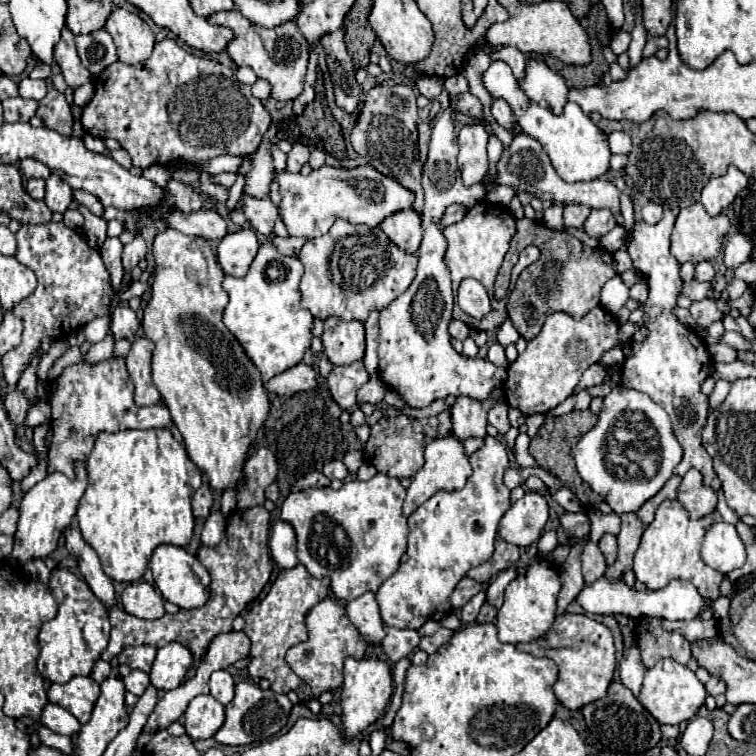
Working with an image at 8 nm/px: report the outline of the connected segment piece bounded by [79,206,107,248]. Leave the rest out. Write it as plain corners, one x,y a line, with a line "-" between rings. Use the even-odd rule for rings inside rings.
79,206
79,212
81,212
83,218
85,218
83,228
85,228
85,234
87,234
87,238
89,238
89,244
91,244
93,248
99,248
99,246
105,242
105,238
107,238
107,234
105,234
107,222
105,222
103,218
97,218
95,214
91,214
85,206

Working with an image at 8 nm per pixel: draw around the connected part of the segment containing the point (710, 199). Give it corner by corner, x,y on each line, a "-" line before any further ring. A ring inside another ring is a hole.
729,166
723,176
713,178
701,192
701,204
705,206
707,214
717,216
721,214
733,200
735,196
747,186
747,176
737,170
735,166

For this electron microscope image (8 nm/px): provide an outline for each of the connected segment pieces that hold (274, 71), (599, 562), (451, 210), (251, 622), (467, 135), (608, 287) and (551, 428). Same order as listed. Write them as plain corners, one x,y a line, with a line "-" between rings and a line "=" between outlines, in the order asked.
239,10
215,12
207,20
211,24
229,26
235,32
235,38
227,44
229,58
237,66
253,68
253,72
259,78
271,82
271,88
273,88
271,96
275,100
293,100
293,98
297,98
303,92
303,80
305,80
309,50
307,50
307,40
301,36
295,20
289,20
285,26
279,26
279,30
275,30
275,32
251,24
247,18
241,16
=
583,540
583,542
585,542
583,556
581,556
583,578
587,584
591,584
593,580
597,580
605,574
607,564
605,564
605,556
601,556
601,550
597,548
597,544
593,544
591,540
=
451,204
451,206
445,210
443,218
441,218
441,228
445,228
447,224
459,222
459,220
465,216
465,212
467,212
467,208
465,208
463,204
=
297,564
291,570
283,570
277,580
271,584
269,592
259,600
255,608
245,612
245,634
251,638
251,662
249,662
249,674
251,678
267,678
271,682
273,692
287,694
289,690
295,690
301,700
311,698
309,686
287,666
285,652
307,640
307,628
305,628
305,616
309,610
329,596
329,578
313,578
303,564
=
471,124
463,126
459,132
459,168
463,174
463,184
473,186
487,174
487,138
483,126
=
617,274
611,280
607,280
607,284
601,290
601,306
609,314
617,314
627,300
629,300
629,286
623,282
623,278
=
573,410
569,414
563,414
563,416
549,416
545,418
545,422
541,424
539,432
531,438
531,444
529,444
529,454
537,460
537,464
547,470
547,472
553,472
559,482
563,482
563,486
571,488
583,502
585,508
589,508
597,496
589,490
589,486
579,478
577,470
575,470
575,462
573,462
573,456
571,456
571,450
573,446
577,444
577,440
589,432
593,426
597,424
597,416
591,412
591,410

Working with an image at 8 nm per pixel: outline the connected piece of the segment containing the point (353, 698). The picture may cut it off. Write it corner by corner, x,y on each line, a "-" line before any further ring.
347,658
345,660
345,684
341,692
341,708
343,708
343,734
347,740
361,734
367,726
375,724
383,714
393,694
393,680
391,680
391,668
387,662
377,658

